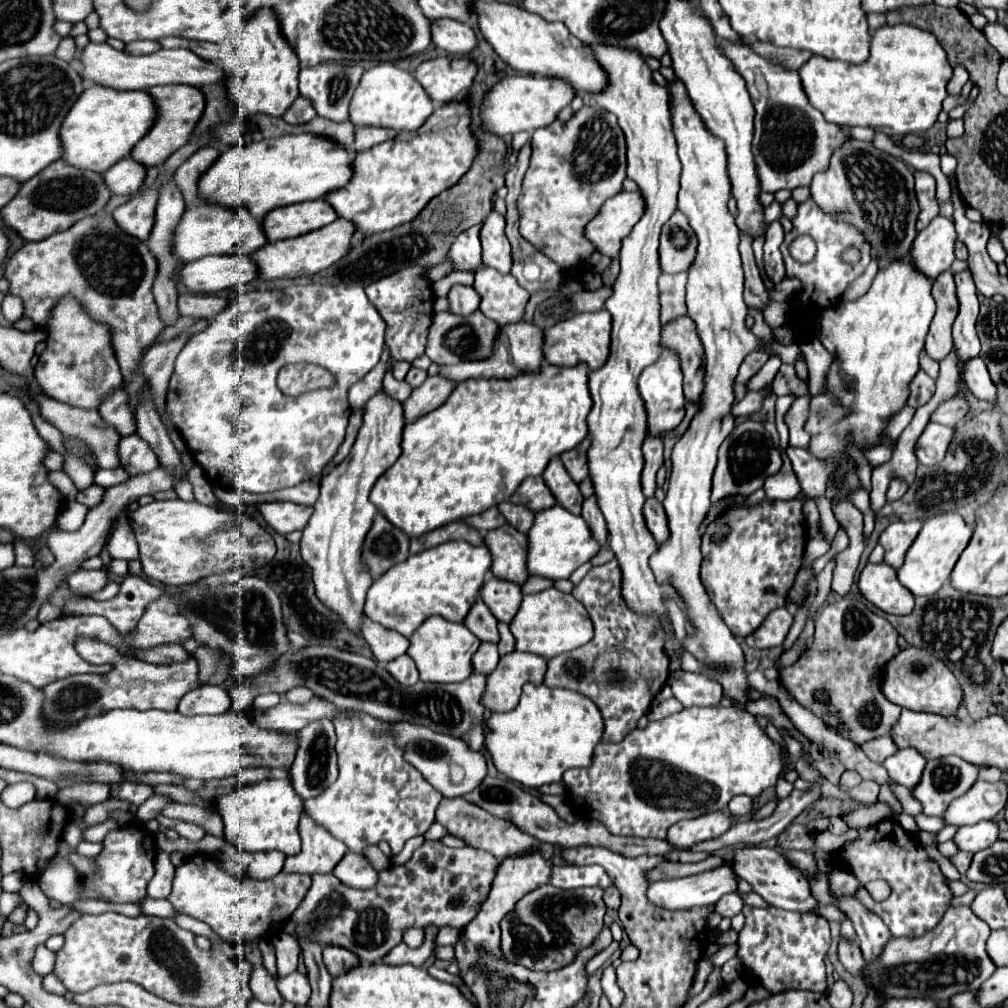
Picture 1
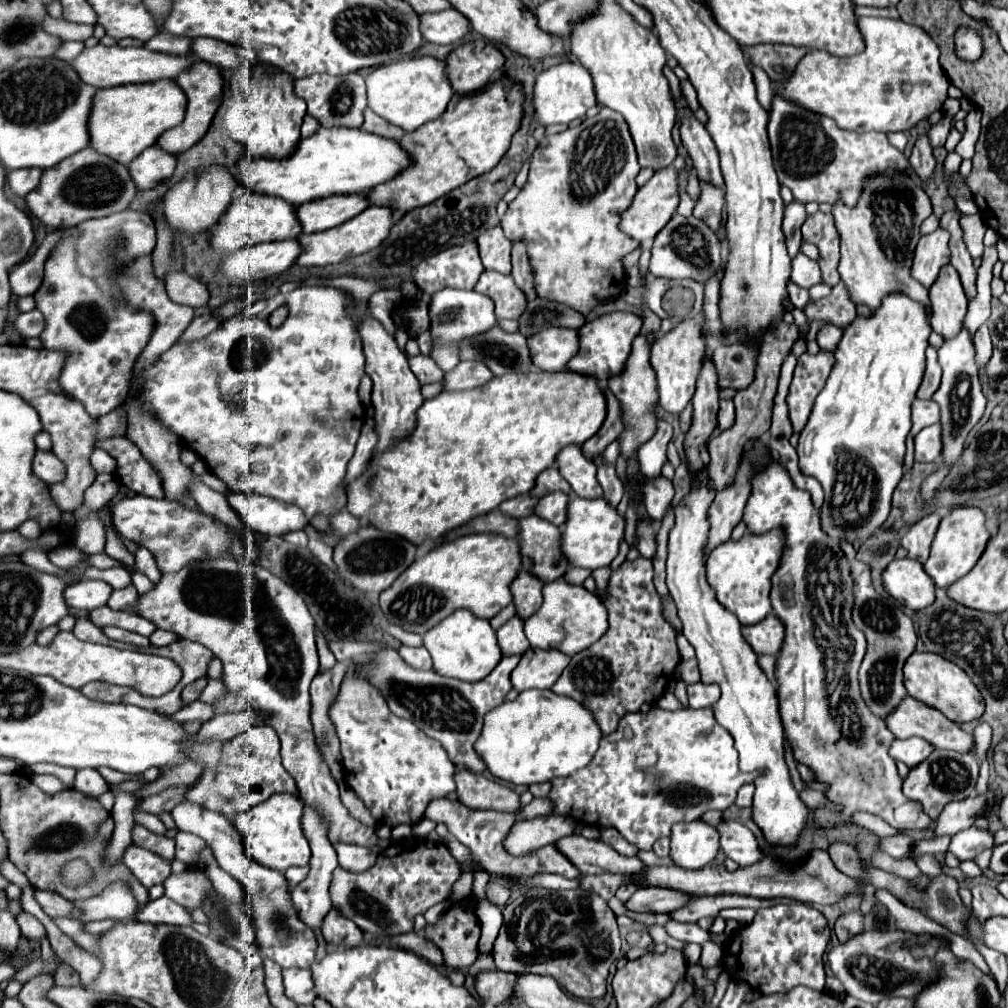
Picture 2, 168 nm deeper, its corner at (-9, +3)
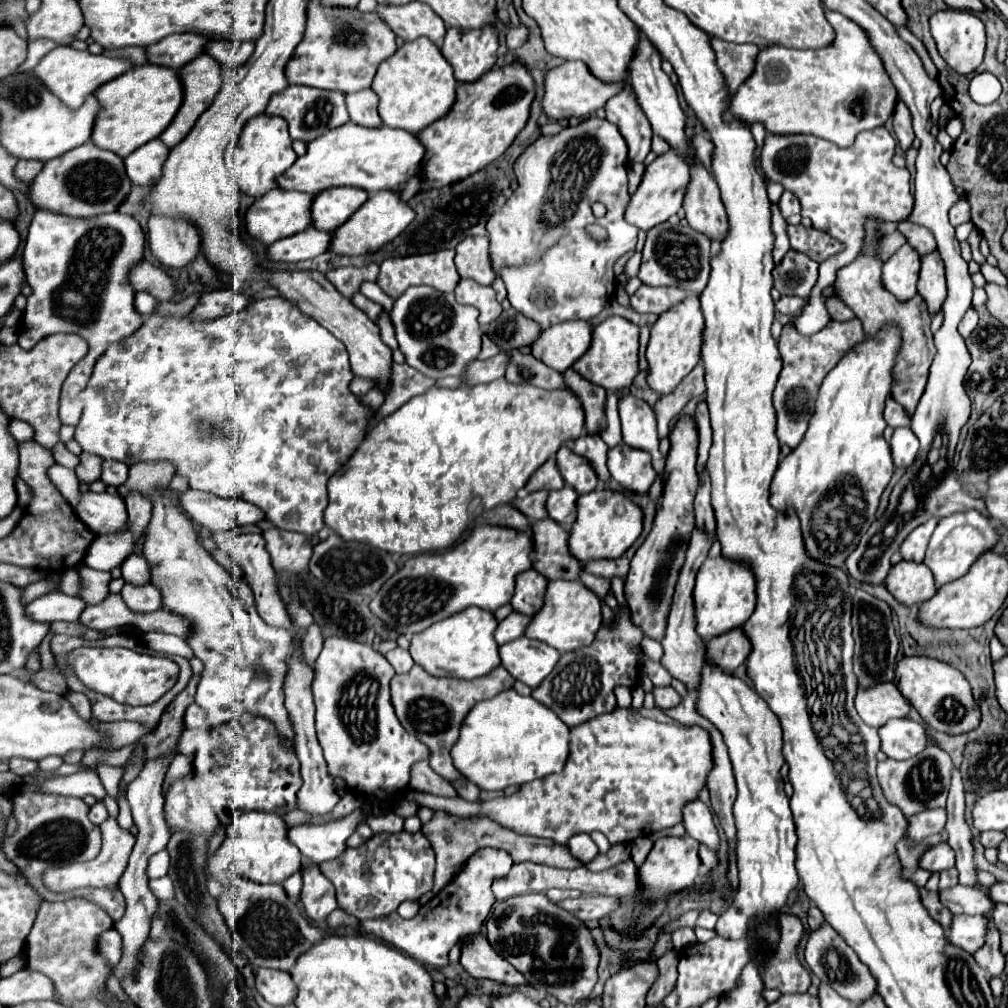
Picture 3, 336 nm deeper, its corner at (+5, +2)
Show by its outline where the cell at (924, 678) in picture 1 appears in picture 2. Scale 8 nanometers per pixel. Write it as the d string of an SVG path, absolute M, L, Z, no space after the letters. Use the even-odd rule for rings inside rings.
M912 653L904 667L904 683L908 689L908 695L938 709L948 719L952 719L956 725L978 721L984 713L984 699L978 691L978 687L970 681L966 671L962 671L956 663L950 663L948 659L936 655L936 653Z

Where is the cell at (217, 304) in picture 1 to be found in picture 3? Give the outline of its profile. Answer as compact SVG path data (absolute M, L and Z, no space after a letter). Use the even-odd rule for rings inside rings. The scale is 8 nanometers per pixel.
M140 262L130 276L130 282L134 286L134 290L144 290L148 294L152 294L158 302L164 300L172 300L176 294L176 282L162 270L152 266L150 262Z

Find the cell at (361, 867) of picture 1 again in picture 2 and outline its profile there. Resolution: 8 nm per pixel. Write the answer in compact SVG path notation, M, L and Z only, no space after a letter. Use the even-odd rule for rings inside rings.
M336 843L334 845L336 853L338 853L338 863L348 869L348 871L366 871L366 867L374 865L376 853L370 851L368 847L360 847L354 843Z

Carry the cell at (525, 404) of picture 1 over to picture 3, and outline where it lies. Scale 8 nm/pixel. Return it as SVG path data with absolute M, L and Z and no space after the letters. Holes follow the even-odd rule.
M504 378L488 382L488 384L478 384L474 388L430 388L428 392L424 392L424 396L414 396L412 400L408 400L408 404L404 404L390 416L382 418L378 422L378 426L374 426L368 432L368 436L364 438L360 448L354 450L348 464L344 464L344 468L340 468L328 480L328 500L330 502L324 512L324 522L344 540L358 540L358 542L370 544L374 548L386 550L390 554L402 556L402 554L418 554L418 552L432 552L432 550L448 548L458 540L458 536L468 526L468 522L476 516L476 512L490 510L498 504L512 502L516 498L516 492L520 488L524 488L524 484L534 474L534 470L540 468L550 456L554 456L562 442L580 438L582 434L584 434L584 408L580 404L578 396L574 396L574 392L570 388L556 388L552 392L544 392L544 388L532 388L532 384L510 384Z

